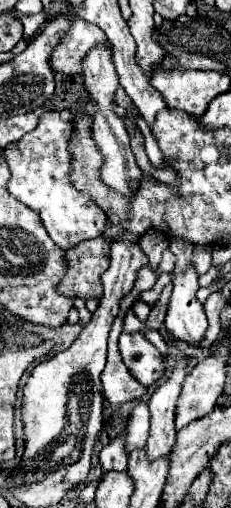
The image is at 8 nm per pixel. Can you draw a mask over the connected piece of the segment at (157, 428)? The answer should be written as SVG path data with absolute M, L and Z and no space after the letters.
M181 356L175 360L171 374L163 380L161 386L149 398L151 410L151 430L147 438L147 456L161 458L167 456L175 444L175 408L181 392L181 384L185 380L187 358Z

